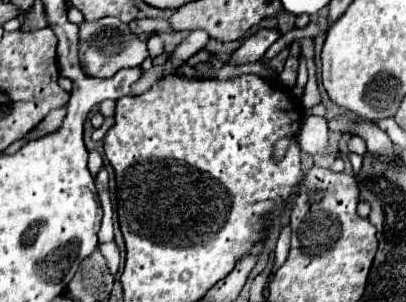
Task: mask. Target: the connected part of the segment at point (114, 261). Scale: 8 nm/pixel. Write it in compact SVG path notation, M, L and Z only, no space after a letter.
M114 242L110 244L100 244L100 252L104 254L104 258L108 260L108 268L112 272L112 276L116 276L116 270L118 270L118 260L120 260L120 252L116 248Z

